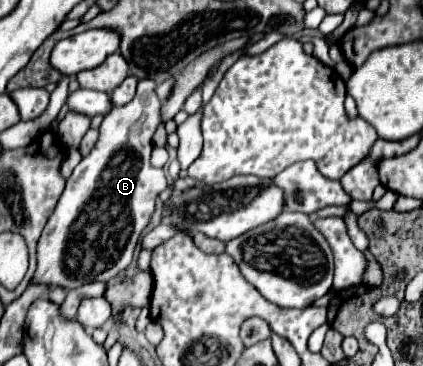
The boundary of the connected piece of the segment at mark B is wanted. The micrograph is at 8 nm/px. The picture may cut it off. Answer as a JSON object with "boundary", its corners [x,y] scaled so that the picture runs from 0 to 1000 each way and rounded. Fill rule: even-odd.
{"boundary":[[[331,219],[322,240],[322,262],[312,279],[265,295],[251,311],[236,344],[236,377],[217,415],[194,432],[194,443],[175,459],[170,481],[156,497],[156,514],[118,590],[90,678],[85,705],[90,727],[71,765],[71,776],[109,776],[109,781],[142,781],[151,792],[189,787],[203,770],[255,770],[270,749],[284,749],[312,716],[317,678],[326,667],[331,634],[355,607],[364,579],[369,536],[397,514],[388,464],[364,459],[355,448],[359,415],[359,366],[378,339],[378,273],[369,262],[369,224],[364,219]]]}

